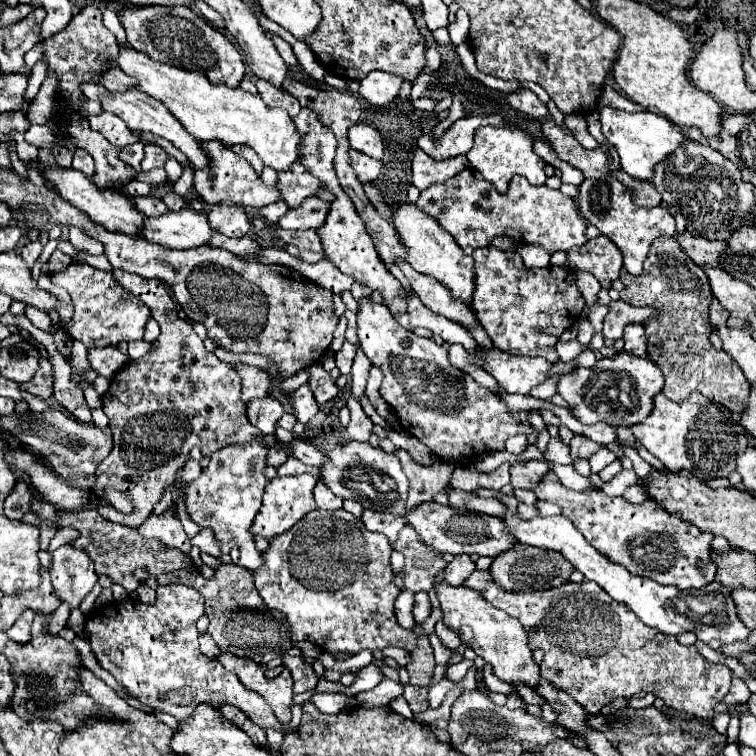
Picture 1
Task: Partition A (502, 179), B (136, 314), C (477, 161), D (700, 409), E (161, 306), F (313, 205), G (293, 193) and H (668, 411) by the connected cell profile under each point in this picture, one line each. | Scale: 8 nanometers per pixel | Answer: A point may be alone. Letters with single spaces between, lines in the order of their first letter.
A C
B
D H
E
F
G

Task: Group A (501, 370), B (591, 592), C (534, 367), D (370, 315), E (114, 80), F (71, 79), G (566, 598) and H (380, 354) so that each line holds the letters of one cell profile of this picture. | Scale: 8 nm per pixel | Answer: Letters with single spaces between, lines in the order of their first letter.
A C
B G
D H
E
F

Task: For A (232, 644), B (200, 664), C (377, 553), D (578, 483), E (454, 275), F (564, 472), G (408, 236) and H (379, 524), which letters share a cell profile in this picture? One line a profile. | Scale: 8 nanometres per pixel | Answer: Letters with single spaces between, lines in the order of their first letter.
A
B
C
D F
E G
H

